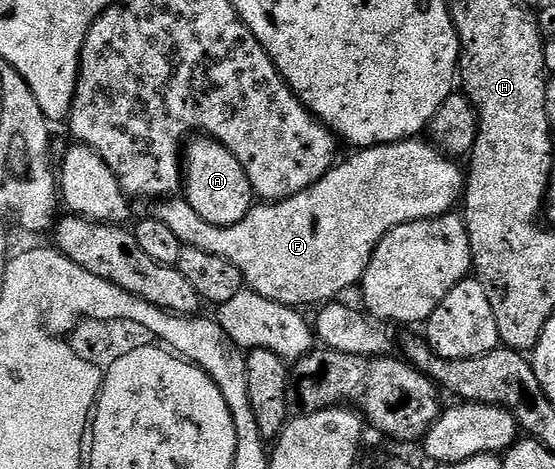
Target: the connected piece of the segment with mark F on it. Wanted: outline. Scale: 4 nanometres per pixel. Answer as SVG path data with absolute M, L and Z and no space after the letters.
M421 138L402 139L399 143L385 143L379 147L363 147L355 150L346 160L335 162L332 170L320 181L305 187L287 199L262 201L250 208L244 221L221 227L204 221L185 197L167 197L152 211L153 218L164 221L183 247L200 249L200 253L212 253L212 257L224 257L236 269L240 269L242 282L270 301L280 305L305 309L313 303L325 305L337 300L341 291L357 288L362 274L368 269L368 261L376 245L392 229L421 219L435 219L455 210L454 202L464 195L464 171L457 167L451 156L441 152L433 143Z

